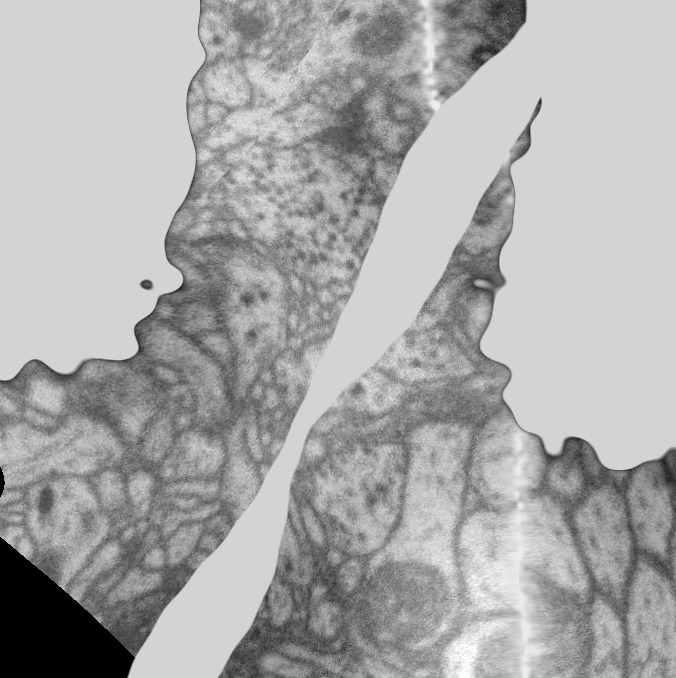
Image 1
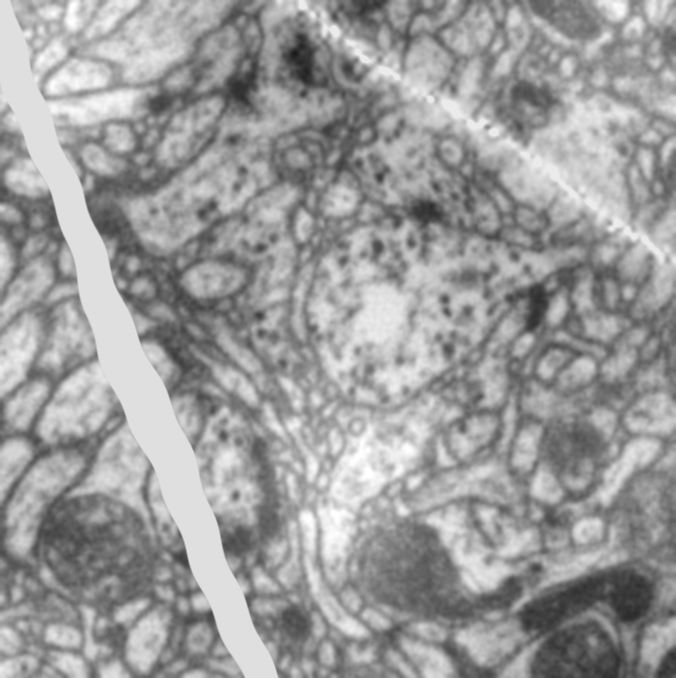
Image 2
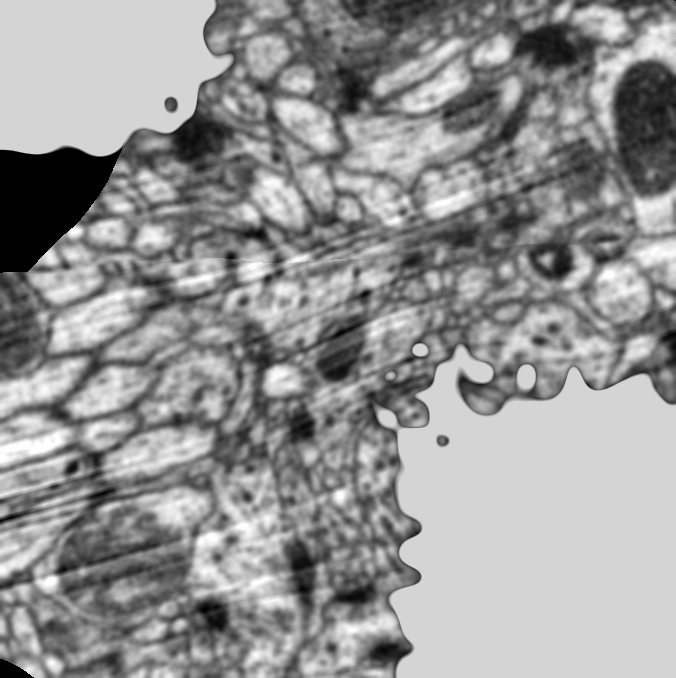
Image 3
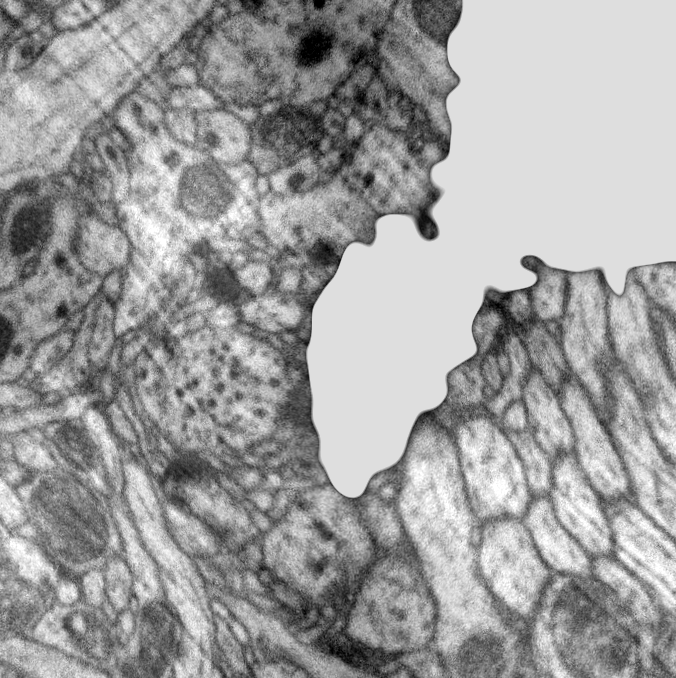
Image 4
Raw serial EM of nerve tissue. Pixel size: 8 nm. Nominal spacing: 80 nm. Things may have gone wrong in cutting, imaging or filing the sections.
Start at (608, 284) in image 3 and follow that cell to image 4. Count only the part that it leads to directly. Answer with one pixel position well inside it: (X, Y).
(224, 137)

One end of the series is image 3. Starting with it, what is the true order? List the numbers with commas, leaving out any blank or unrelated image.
3, 2, 1, 4

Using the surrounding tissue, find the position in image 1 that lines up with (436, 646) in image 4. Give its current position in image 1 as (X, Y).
(373, 560)

